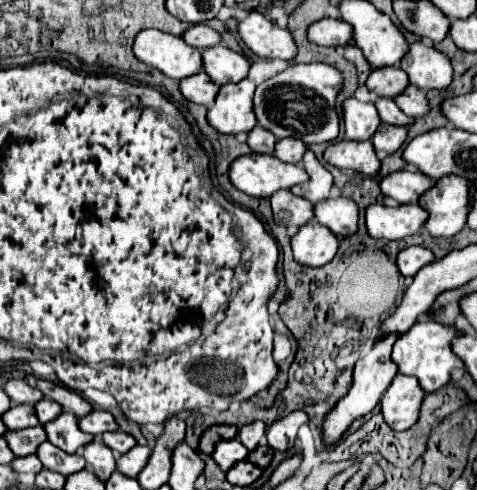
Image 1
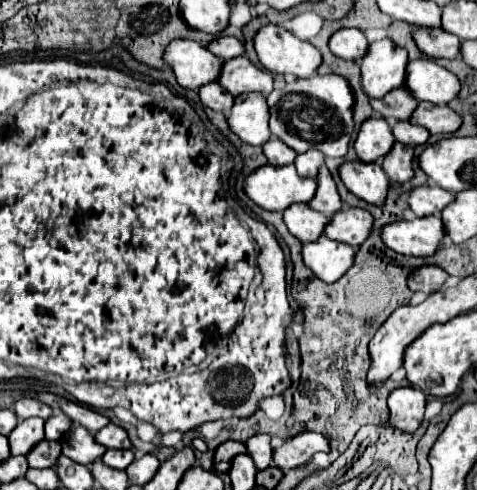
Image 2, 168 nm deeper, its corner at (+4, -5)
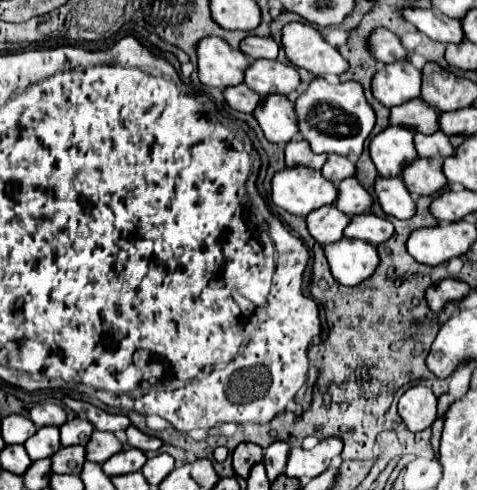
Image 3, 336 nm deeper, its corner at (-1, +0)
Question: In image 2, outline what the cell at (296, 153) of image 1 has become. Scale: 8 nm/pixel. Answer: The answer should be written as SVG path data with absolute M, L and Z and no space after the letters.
M308 149L306 153L298 153L294 159L294 167L302 177L316 177L318 167L324 165L324 155L318 149Z

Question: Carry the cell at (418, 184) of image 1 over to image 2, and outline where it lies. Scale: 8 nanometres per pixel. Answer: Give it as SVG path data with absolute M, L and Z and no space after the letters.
M420 185L420 187L412 187L408 191L406 203L414 211L416 217L426 217L426 215L440 213L452 199L454 199L452 193L448 193L436 185Z

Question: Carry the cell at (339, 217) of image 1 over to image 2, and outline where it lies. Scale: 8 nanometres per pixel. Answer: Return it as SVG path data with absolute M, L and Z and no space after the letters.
M348 207L348 209L340 209L340 213L334 213L330 217L324 235L340 243L360 247L366 241L370 227L372 227L372 215L366 209Z

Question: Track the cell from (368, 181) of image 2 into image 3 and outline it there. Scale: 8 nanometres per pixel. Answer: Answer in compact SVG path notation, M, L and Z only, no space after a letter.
M377 178L375 194L385 214L395 216L399 220L413 218L417 206L401 178Z

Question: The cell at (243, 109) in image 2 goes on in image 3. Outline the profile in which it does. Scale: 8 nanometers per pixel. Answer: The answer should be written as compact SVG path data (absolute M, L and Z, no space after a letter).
M301 83L299 88L289 96L267 96L263 104L255 110L255 118L265 132L265 138L275 144L287 144L299 134L299 126L295 120L293 102L307 88L307 83Z

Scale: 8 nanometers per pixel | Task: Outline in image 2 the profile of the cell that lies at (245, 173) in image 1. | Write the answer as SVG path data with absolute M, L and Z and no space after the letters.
M262 165L242 181L244 193L266 211L284 211L292 203L308 203L316 181L296 173L294 165Z

